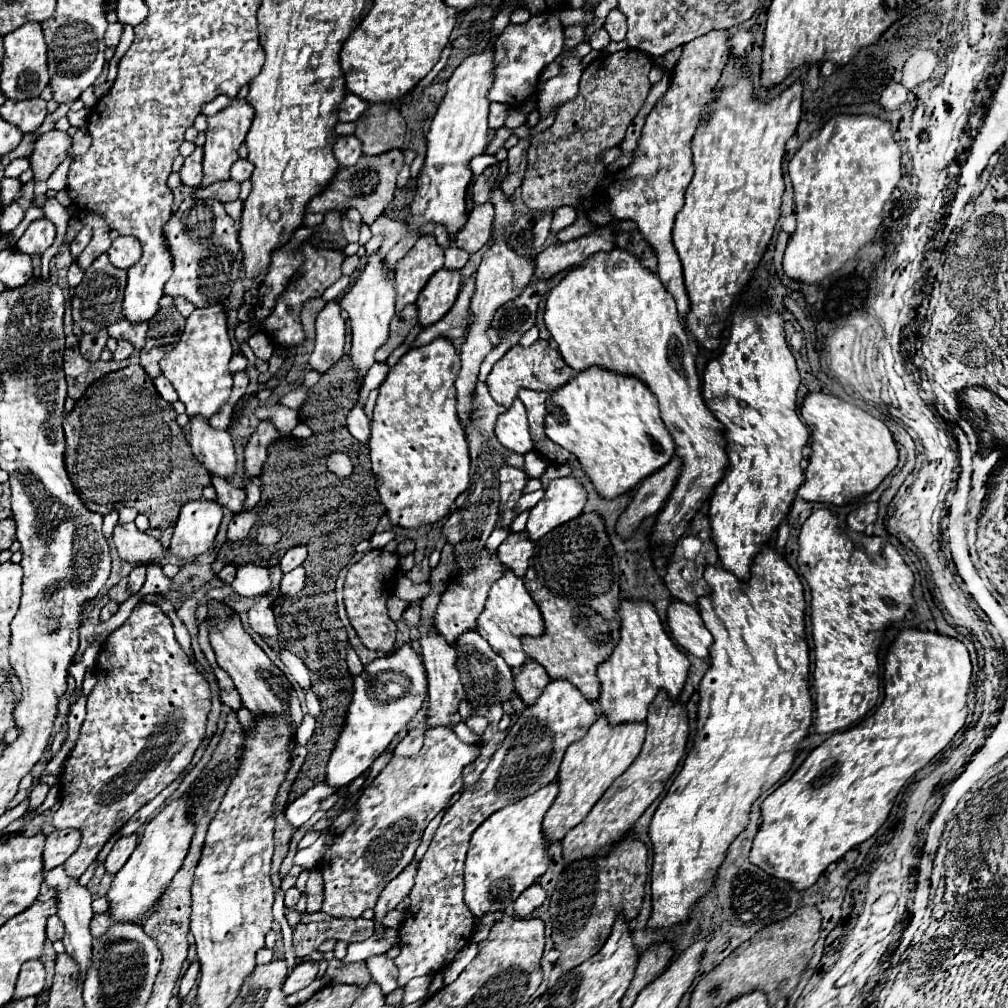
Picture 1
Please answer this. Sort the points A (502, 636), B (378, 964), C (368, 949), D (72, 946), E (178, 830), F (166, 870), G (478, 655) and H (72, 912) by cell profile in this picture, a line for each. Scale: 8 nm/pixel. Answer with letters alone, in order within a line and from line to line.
A
B
C
D H
E F
G

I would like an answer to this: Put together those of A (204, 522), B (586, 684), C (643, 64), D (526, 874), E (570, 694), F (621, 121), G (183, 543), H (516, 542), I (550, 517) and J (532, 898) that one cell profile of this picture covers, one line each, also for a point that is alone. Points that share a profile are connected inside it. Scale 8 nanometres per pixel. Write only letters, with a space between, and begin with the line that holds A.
A G
B
C F
D
E
H
I
J

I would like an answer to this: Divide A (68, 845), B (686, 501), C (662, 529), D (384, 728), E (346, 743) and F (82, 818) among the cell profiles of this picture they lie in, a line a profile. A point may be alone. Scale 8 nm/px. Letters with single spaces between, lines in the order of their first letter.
A
B C
D E
F

